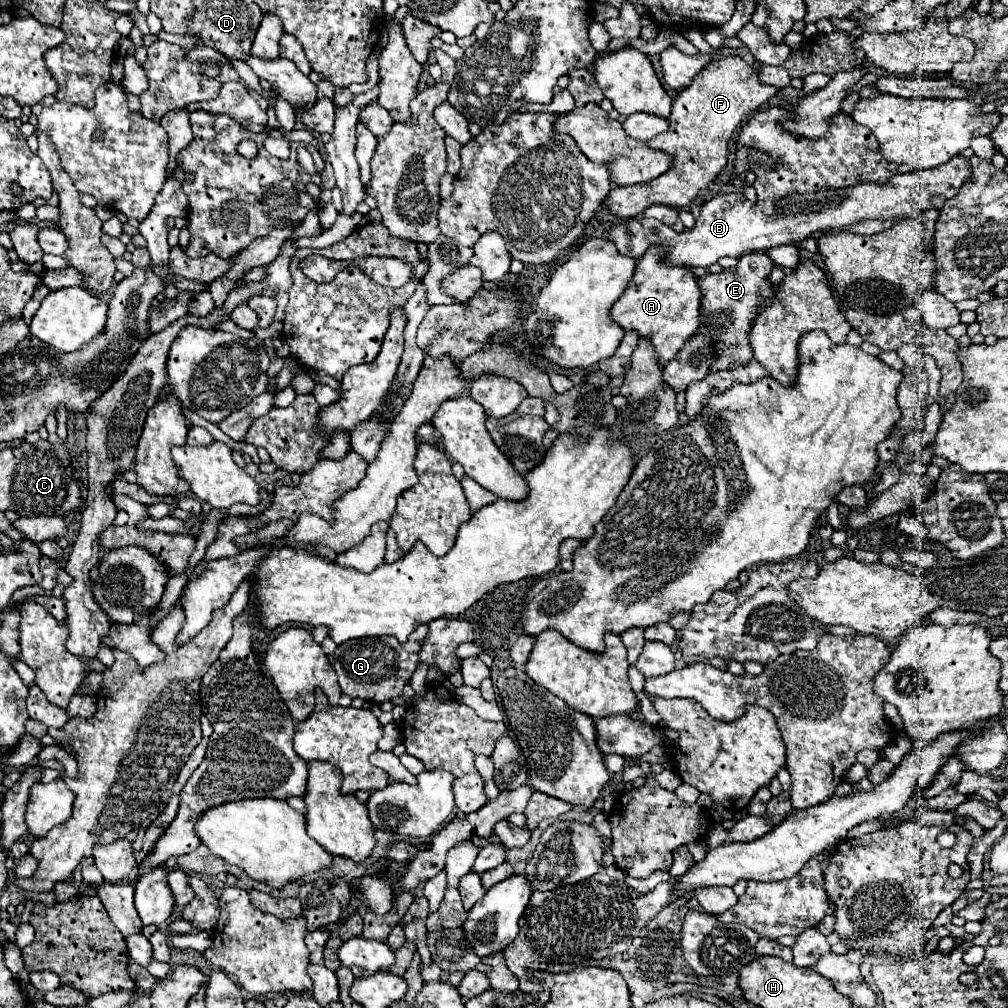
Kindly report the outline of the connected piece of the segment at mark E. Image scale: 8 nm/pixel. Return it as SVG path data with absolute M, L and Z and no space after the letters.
M754 252L754 254L744 254L738 258L738 266L732 270L724 270L720 274L708 274L700 278L700 288L702 288L702 306L710 314L722 314L730 312L730 318L726 316L720 326L722 334L716 340L716 360L710 366L710 372L714 370L724 370L734 366L736 362L750 362L752 360L752 348L748 342L748 330L756 314L756 306L764 304L766 298L774 292L774 286L766 280L770 276L770 270L774 266L774 260L766 256L764 252Z

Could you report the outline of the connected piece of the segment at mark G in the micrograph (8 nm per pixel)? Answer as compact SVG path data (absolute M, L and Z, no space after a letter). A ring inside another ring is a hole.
M420 624L410 638L402 644L394 636L374 636L374 638L356 638L340 644L334 652L334 670L344 694L350 698L362 698L366 702L382 704L402 694L404 684L410 682L412 672L418 666L418 650L426 642L428 624Z

